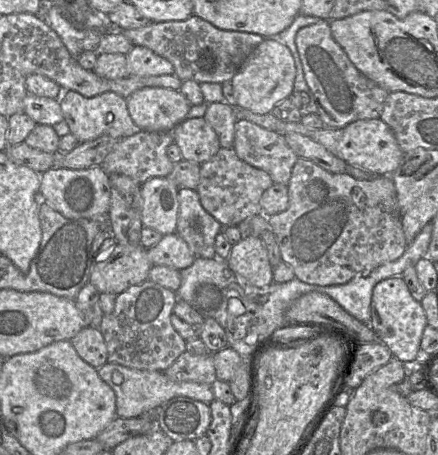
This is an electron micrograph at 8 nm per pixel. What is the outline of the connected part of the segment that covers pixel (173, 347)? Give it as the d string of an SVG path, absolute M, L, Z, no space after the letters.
M151 280L118 294L113 312L104 314L99 326L107 347L107 361L137 370L164 372L169 368L186 352L186 340L171 323L171 313L177 300L176 292Z

